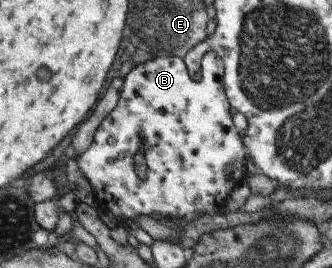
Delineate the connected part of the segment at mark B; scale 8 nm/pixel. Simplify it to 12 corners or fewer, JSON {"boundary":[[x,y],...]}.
{"boundary":[[223,61],[124,78],[76,156],[97,208],[220,213],[245,179]]}

